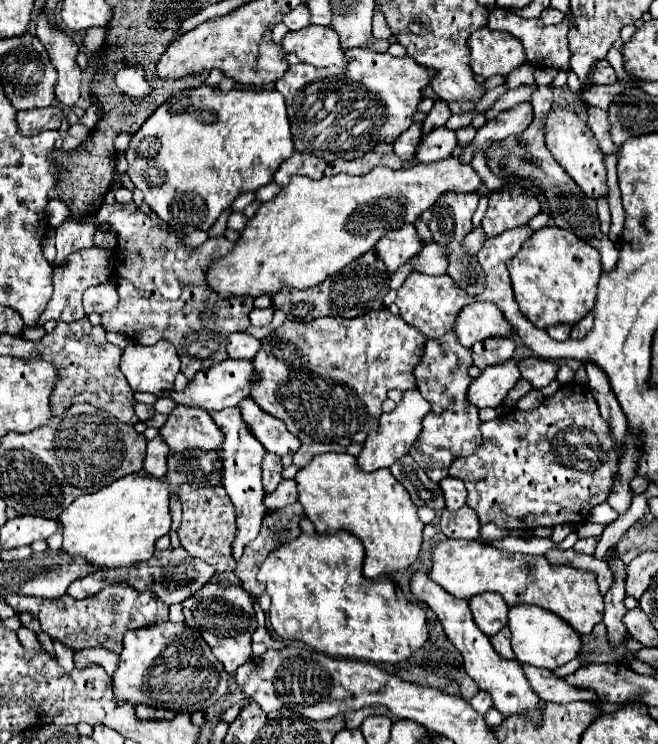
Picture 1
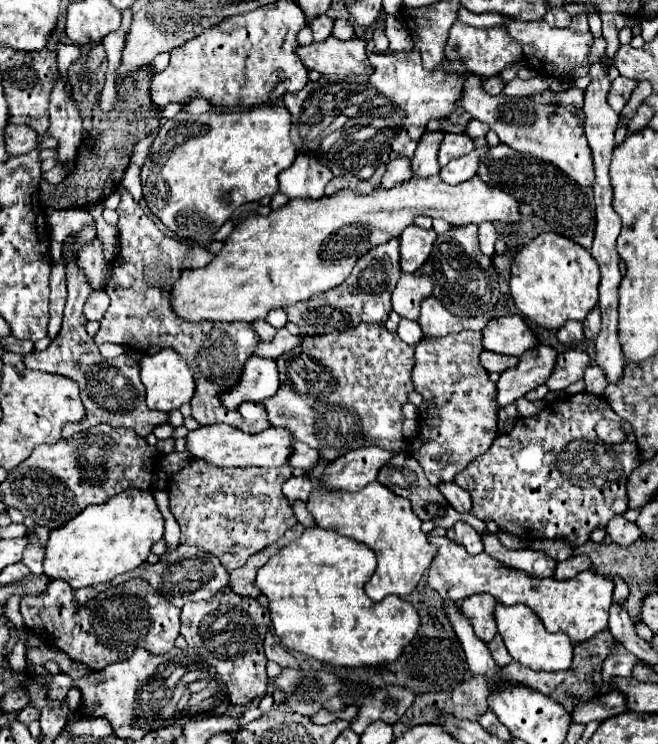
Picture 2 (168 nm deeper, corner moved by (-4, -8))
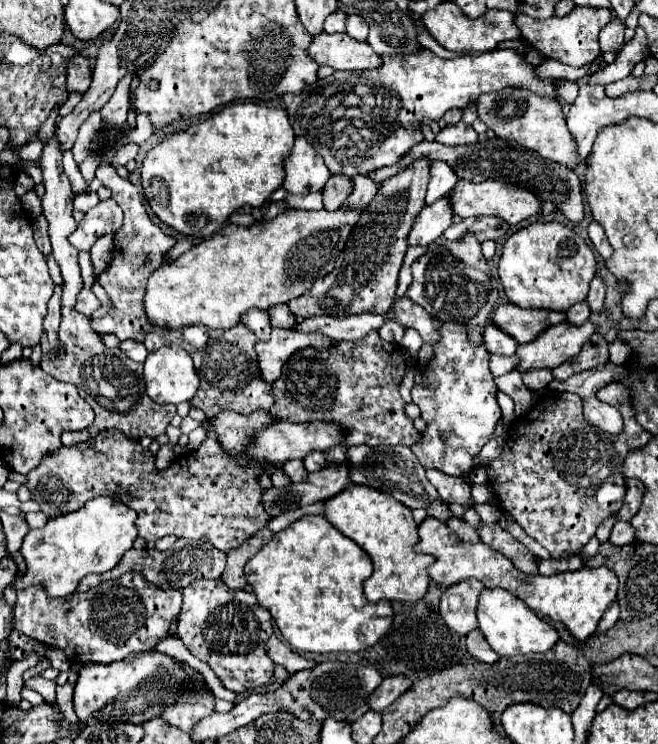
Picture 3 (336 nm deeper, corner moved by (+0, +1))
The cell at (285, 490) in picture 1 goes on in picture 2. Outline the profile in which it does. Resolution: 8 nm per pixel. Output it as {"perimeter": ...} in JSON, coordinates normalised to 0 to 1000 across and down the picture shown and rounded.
{"perimeter":[[[447,640],[447,642],[438,642],[432,648],[429,661],[432,661],[432,667],[438,669],[441,677],[447,677],[447,675],[465,675],[468,667],[471,667],[471,661],[474,661],[474,653],[477,653],[477,648],[468,645],[465,640],[456,640],[456,642]]]}

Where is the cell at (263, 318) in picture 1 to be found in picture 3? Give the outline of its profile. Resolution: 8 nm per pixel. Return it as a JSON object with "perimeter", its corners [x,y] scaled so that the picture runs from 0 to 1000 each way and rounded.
{"perimeter":[[[395,415],[374,418],[374,421],[365,426],[365,434],[374,437],[395,458],[407,458],[407,453],[410,453],[407,418],[395,418]]]}

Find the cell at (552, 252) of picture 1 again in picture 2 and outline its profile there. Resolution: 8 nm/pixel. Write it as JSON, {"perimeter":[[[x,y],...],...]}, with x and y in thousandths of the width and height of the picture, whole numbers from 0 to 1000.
{"perimeter":[[[833,312],[799,325],[778,352],[775,395],[784,414],[827,444],[851,444],[863,430],[884,433],[909,409],[909,355],[881,328]]]}

